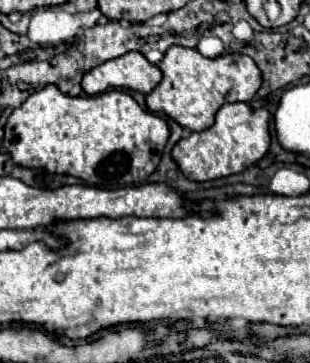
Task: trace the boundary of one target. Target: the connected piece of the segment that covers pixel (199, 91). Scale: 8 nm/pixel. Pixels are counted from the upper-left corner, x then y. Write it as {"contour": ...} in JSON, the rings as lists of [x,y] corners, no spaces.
{"contour":[[[173,45],[167,49],[163,61],[159,63],[163,71],[163,81],[147,95],[147,107],[155,113],[165,113],[181,127],[191,131],[205,131],[213,125],[217,111],[225,103],[251,101],[259,91],[263,79],[255,61],[241,53],[227,53],[215,59],[203,57],[197,49],[187,49]]]}

